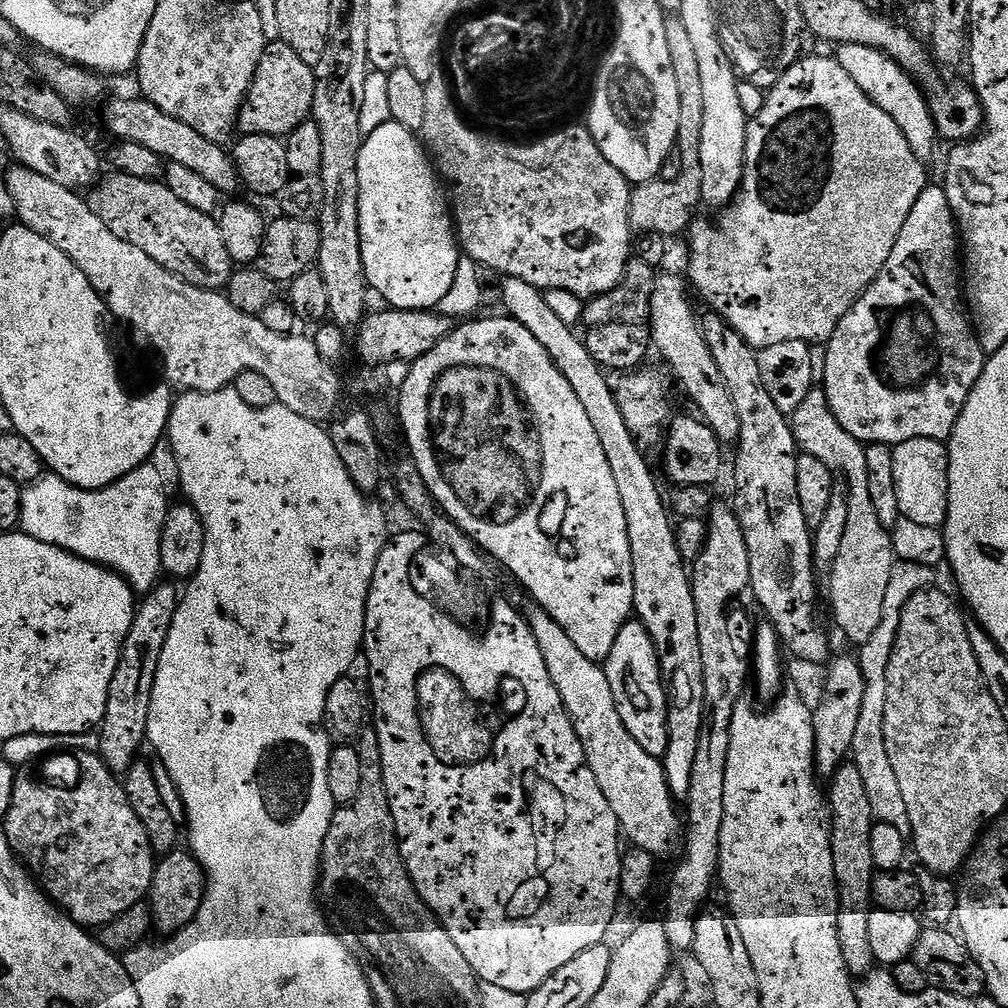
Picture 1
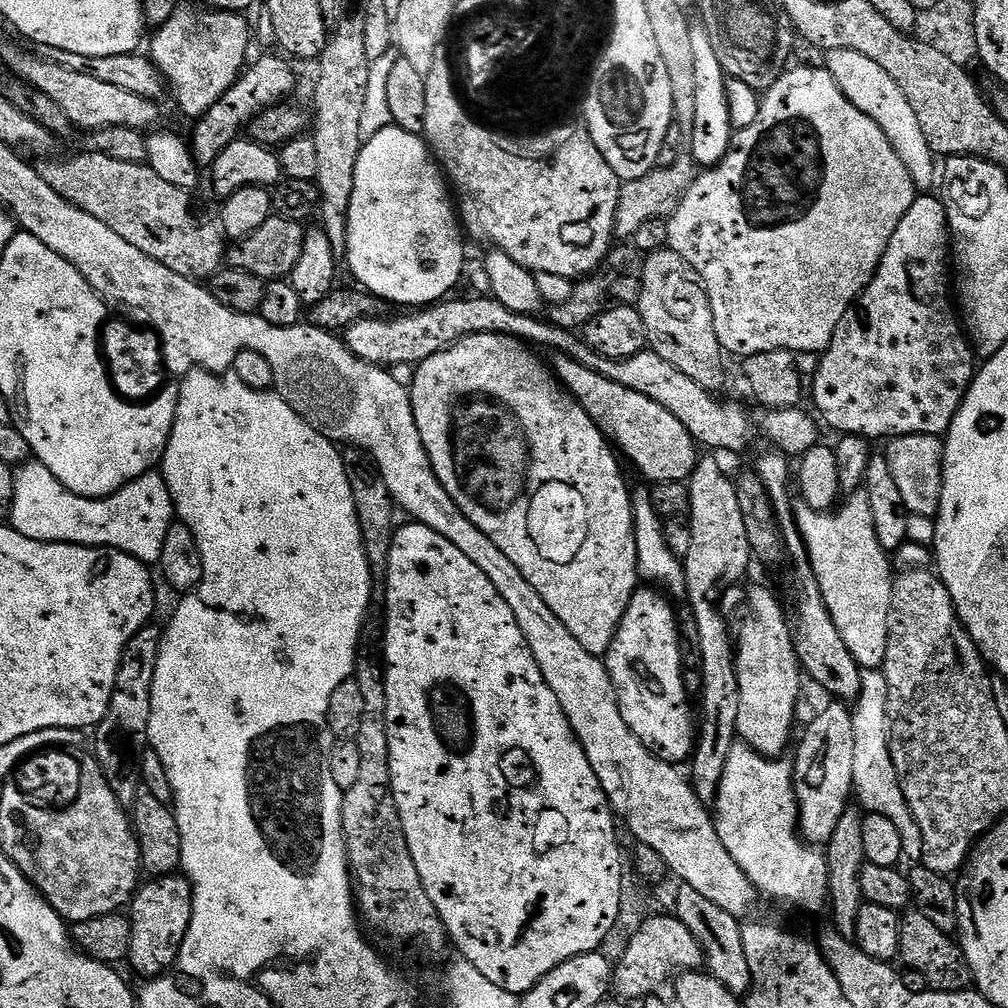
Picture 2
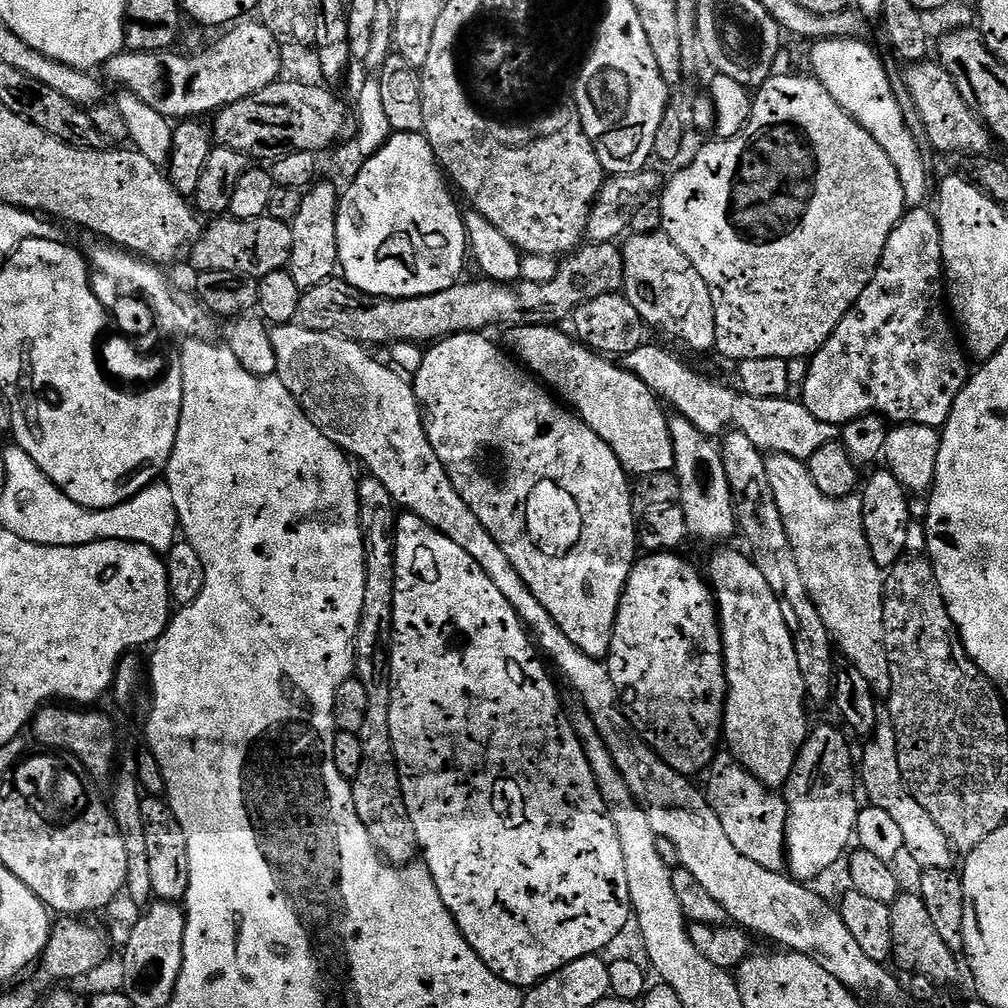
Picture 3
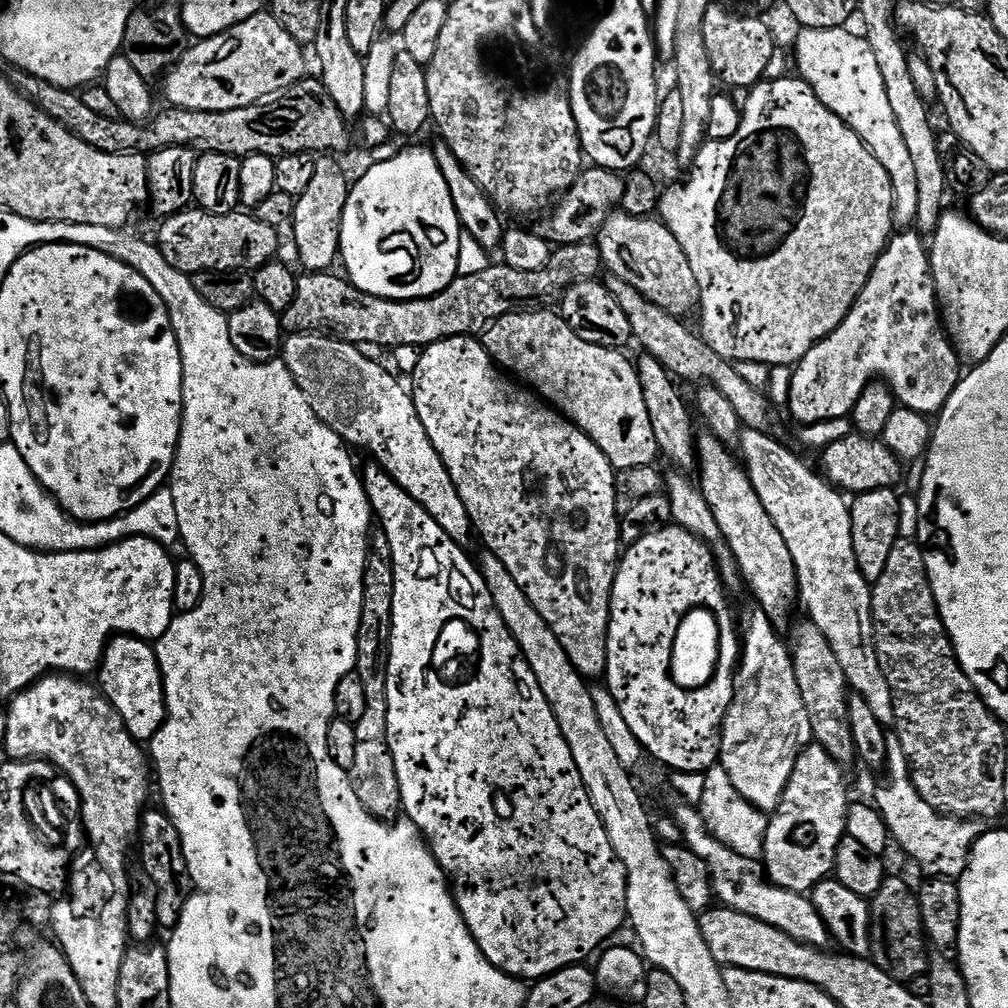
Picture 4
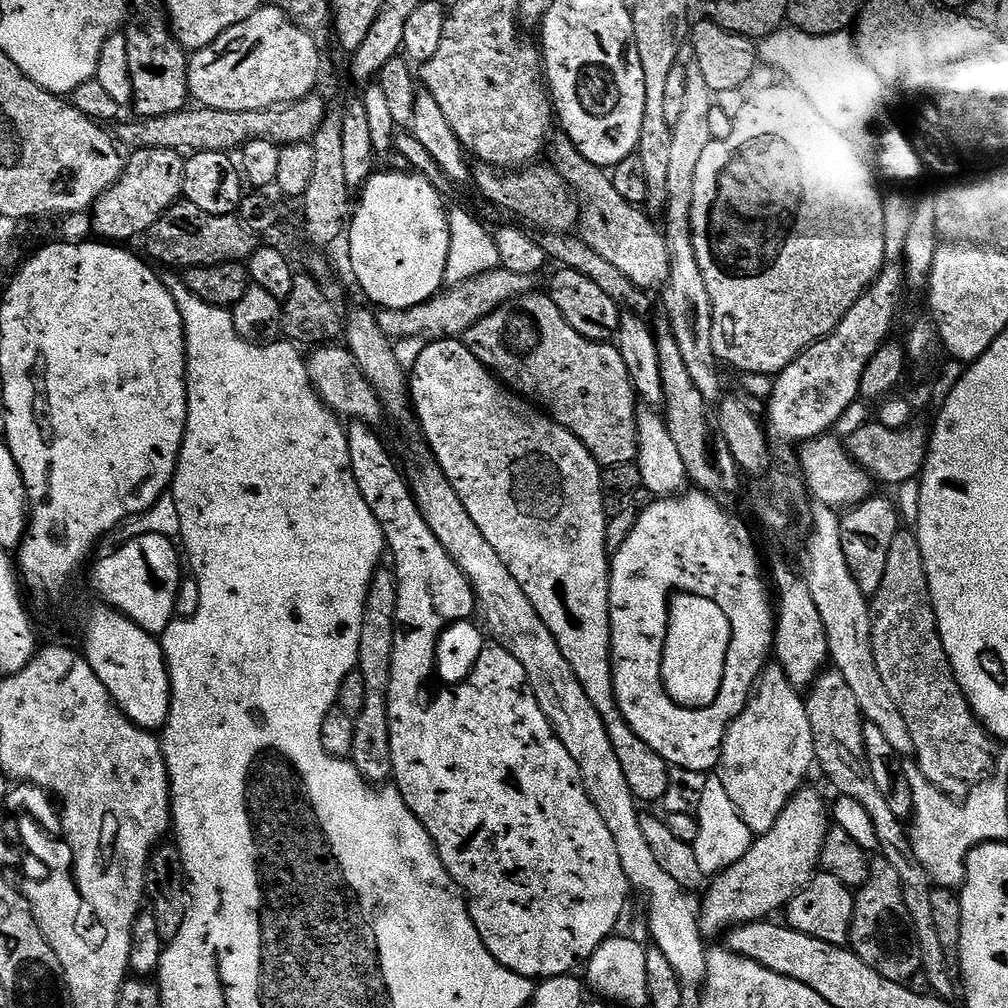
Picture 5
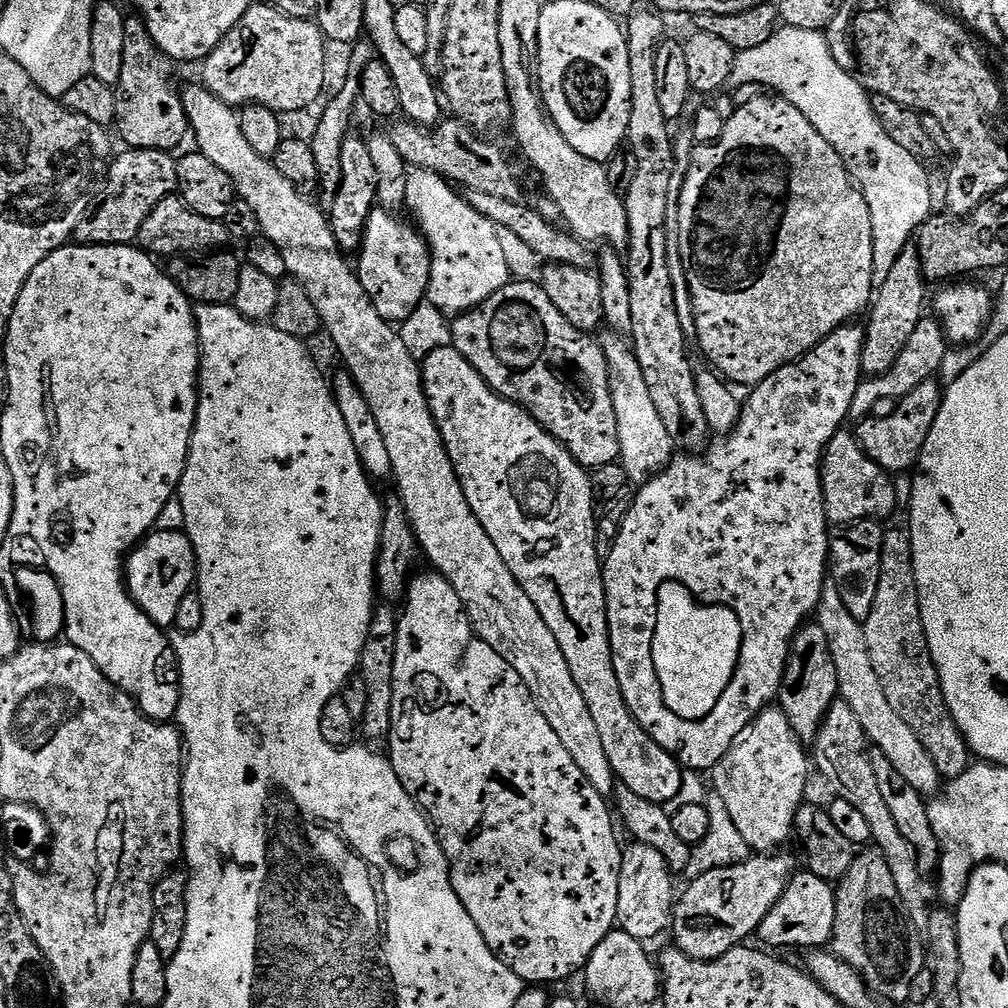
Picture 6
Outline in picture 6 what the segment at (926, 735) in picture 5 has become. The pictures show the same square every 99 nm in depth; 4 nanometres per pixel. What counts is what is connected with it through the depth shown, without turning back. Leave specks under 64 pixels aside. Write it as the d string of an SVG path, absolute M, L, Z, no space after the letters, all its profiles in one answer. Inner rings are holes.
M889 527L882 538L882 566L878 574L878 590L874 594L874 610L870 610L870 618L862 622L864 641L874 674L878 674L878 682L882 682L882 690L886 693L886 702L890 702L898 718L918 734L918 742L922 742L926 754L934 758L934 766L938 766L941 777L955 778L968 769L970 753L946 706L938 670L928 653L914 578L912 538L901 528Z

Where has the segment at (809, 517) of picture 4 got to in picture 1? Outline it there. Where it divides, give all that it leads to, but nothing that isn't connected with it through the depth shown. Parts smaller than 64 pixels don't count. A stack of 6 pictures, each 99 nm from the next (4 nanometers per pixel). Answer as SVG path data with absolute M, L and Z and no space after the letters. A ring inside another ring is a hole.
M853 483L851 489L852 497L848 503L850 522L846 526L846 538L842 538L840 556L830 569L832 581L828 584L828 592L832 595L832 616L837 626L844 631L846 639L863 646L874 630L878 630L878 622L882 622L882 601L886 599L886 585L890 583L894 555L889 529L878 522L867 483Z

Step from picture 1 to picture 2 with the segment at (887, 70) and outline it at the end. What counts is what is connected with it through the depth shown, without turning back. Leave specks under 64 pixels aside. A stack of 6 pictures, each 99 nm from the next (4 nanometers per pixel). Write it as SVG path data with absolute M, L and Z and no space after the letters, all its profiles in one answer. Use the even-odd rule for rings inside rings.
M834 50L827 53L826 60L828 73L834 82L838 82L842 94L846 94L846 98L850 98L850 102L854 102L862 114L878 122L890 146L894 146L894 154L898 154L898 158L902 158L902 166L910 170L910 178L916 189L924 194L931 193L935 189L932 187L938 184L938 157L930 142L926 142L922 125L918 123L914 109L910 107L906 94L902 94L898 82L894 82L894 78L890 78L890 74L886 74L878 62L870 62L870 58L866 58L866 54L858 54L858 50Z

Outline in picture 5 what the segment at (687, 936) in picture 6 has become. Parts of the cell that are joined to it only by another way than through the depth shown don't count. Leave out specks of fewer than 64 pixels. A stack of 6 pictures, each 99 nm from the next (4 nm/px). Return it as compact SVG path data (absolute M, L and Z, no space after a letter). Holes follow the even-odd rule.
M805 786L790 798L786 810L774 822L769 832L757 835L751 850L739 862L724 872L711 877L707 885L708 893L704 896L704 905L699 905L698 919L700 935L723 937L725 933L738 924L754 924L758 920L768 920L771 912L787 909L789 902L812 881L820 868L820 855L824 849L824 840L828 837L830 827L830 804L820 797L820 792L811 786Z

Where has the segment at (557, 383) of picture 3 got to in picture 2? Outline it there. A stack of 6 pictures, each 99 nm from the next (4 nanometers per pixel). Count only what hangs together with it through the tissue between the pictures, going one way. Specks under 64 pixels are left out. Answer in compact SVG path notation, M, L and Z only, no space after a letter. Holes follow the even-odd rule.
M557 355L555 359L556 379L575 396L576 403L584 407L586 414L590 414L592 421L615 445L625 461L628 459L652 484L687 481L698 459L698 445L690 430L686 430L686 426L682 426L682 422L666 410L666 406L658 406L658 402L646 398L646 394L638 394L638 390L618 386L618 382L607 380L569 356Z

